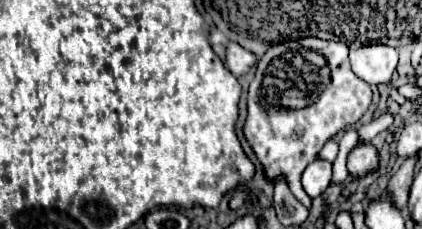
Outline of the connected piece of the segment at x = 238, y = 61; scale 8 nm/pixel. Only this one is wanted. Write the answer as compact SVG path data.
M228 42L228 46L226 46L226 66L234 76L248 74L248 70L254 64L256 64L256 56L250 50L242 48L236 42Z

